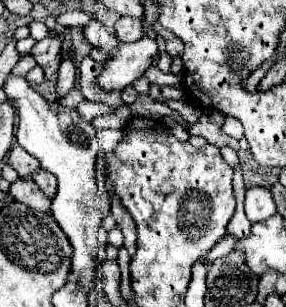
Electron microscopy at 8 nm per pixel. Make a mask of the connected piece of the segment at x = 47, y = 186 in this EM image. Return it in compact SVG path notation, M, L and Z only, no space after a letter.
M38 170L38 172L34 174L34 180L36 180L36 184L42 188L42 192L44 192L48 198L52 198L52 196L56 194L58 180L54 180L54 176L50 176L50 172Z

